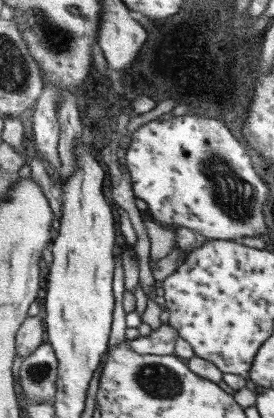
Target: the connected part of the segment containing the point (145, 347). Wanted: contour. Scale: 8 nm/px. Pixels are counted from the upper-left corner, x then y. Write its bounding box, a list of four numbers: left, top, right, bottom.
[130,321,180,356]

